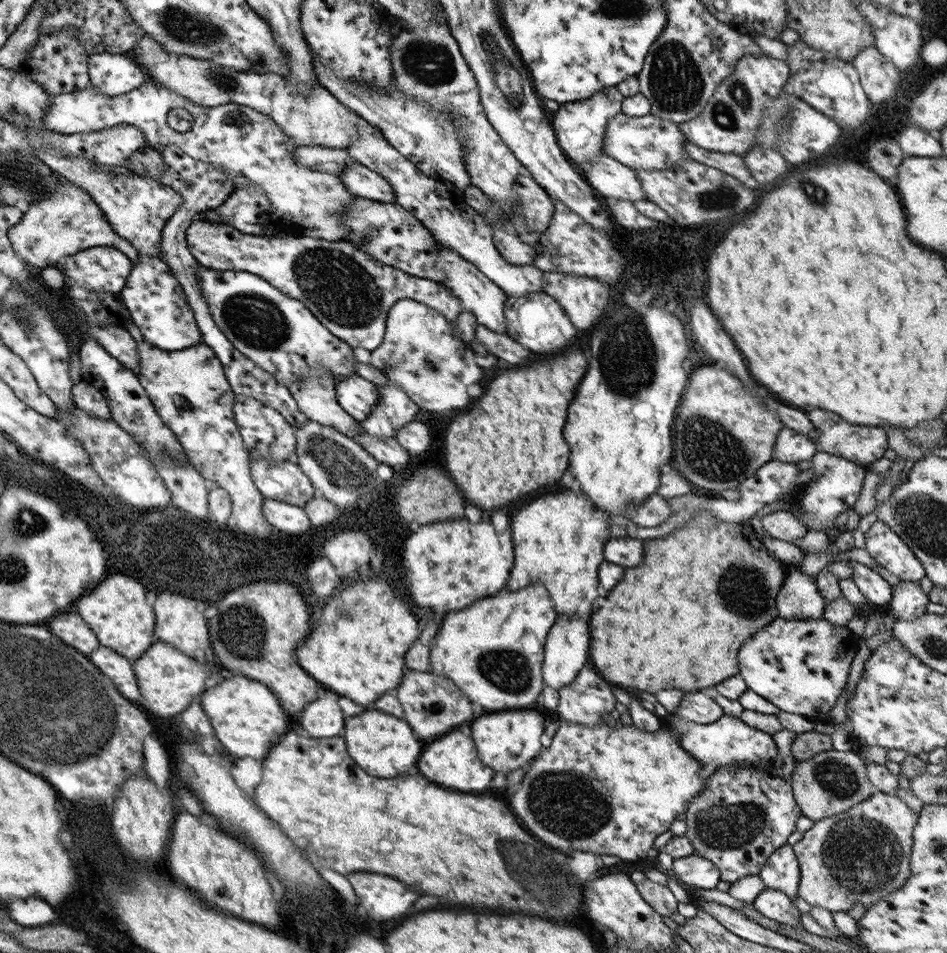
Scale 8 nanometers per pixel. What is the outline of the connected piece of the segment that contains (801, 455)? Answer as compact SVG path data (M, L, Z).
M782 427L773 445L772 460L797 464L809 460L816 450L817 446L804 434Z

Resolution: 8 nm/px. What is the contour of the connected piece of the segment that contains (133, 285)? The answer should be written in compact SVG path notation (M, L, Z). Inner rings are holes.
M141 254L137 265L129 271L118 295L133 324L139 329L143 341L152 344L155 348L174 351L201 343L201 333L182 286L160 258Z

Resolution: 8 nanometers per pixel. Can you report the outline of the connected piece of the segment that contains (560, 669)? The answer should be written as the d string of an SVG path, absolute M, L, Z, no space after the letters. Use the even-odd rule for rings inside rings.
M556 616L555 622L546 634L543 641L543 662L540 673L545 685L556 691L561 686L567 686L575 678L579 669L587 662L589 650L589 632L585 618L565 618Z

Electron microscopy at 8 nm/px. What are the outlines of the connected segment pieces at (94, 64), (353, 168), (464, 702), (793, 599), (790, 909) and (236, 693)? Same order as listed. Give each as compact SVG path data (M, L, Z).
M128 52L90 54L87 64L90 84L105 96L125 94L149 81L149 77L132 61Z
M353 161L345 164L338 178L348 193L355 197L371 199L375 202L394 202L394 194L389 183L362 164Z
M405 669L401 684L397 686L397 700L403 706L403 718L421 738L433 740L450 730L457 729L463 722L473 720L470 700L447 677L427 672Z
M787 565L775 609L781 620L817 620L823 618L827 602L815 586L816 581L803 574L799 566Z
M764 888L753 899L752 905L753 909L757 910L765 918L770 918L781 924L787 924L792 928L802 929L798 919L800 913L791 904L791 899L781 891Z
M233 676L231 680L223 680L217 686L209 688L201 693L198 702L205 710L205 716L209 718L215 738L221 742L221 746L237 756L254 758L259 760L267 754L267 750L277 744L277 740L287 730L287 718L285 712L279 708L277 698L259 682Z

